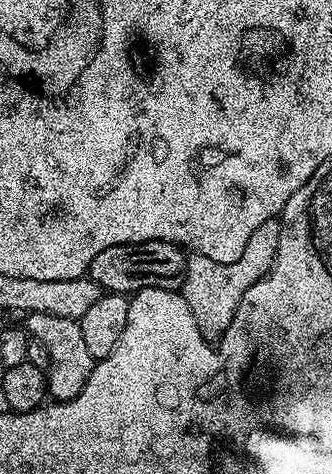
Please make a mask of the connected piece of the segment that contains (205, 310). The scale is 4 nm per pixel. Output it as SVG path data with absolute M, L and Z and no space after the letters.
M278 218L265 221L249 237L249 245L245 245L245 253L237 257L232 263L218 263L209 261L209 257L192 254L187 260L185 277L181 294L185 305L189 305L189 313L193 313L193 321L208 341L218 341L223 338L225 329L233 321L233 313L237 313L237 305L241 305L241 297L273 265L275 254L279 248L279 229L281 223Z

